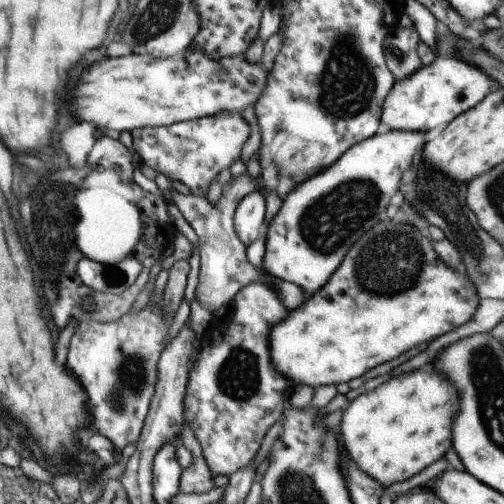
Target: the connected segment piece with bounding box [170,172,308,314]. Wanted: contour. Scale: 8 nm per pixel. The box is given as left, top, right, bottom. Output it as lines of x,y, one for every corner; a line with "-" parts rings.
248,172
231,176
227,183
221,185
221,195
214,206
207,201
206,197
185,196
175,189
170,194
173,203
180,209
184,219
198,236
200,268
195,292
196,300
213,314
221,306
229,304
230,300
233,301
235,296
243,288
247,288
251,282
267,282
271,286
278,287
279,294
282,294
283,302
286,303
290,313
301,308
308,298
303,286
297,286
295,282
287,282
287,280
277,278
266,271
263,265
254,266
247,260
247,254
245,254
247,246
235,230
234,218
241,200
247,194
255,191
256,179
251,178

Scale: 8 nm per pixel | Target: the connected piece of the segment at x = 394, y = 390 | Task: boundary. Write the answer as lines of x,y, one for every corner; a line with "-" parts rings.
429,362
417,370
409,370
395,378
389,378
371,392
359,394
351,402
351,406
343,411
338,435
342,439
344,452
350,459
359,462
359,468
365,470
365,474
387,487
418,474
420,470
439,460
445,450
451,448
451,416
455,416
457,406
459,398
453,382
447,376
441,378

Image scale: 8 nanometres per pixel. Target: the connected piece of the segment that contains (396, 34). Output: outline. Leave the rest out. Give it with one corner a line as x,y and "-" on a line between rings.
413,22
411,28
397,28
383,40
385,66
393,74
395,81
407,78
421,66
417,56
419,41

